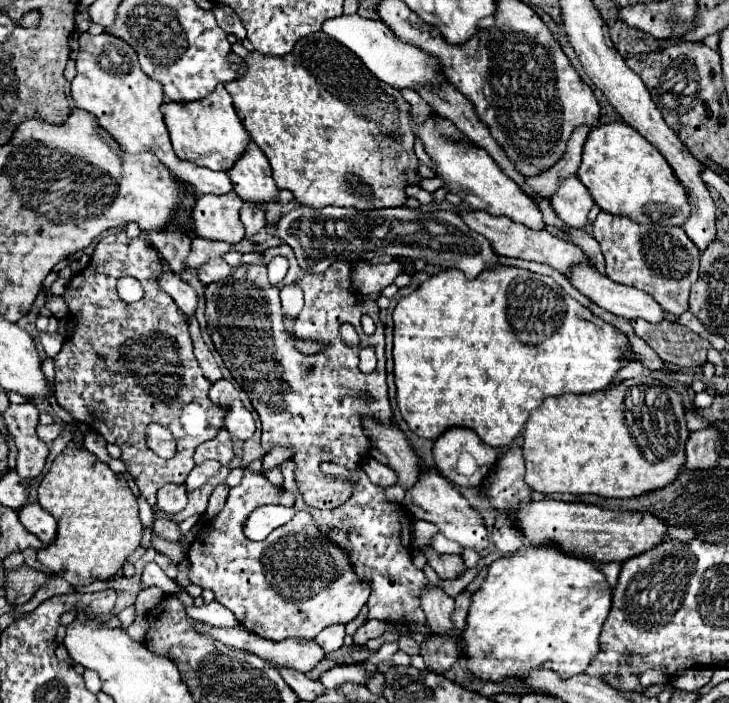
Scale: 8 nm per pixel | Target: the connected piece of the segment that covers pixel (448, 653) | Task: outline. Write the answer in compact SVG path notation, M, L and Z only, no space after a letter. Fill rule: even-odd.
M432 633L424 643L422 643L422 649L420 649L422 657L424 657L424 663L430 671L436 671L436 673L444 673L448 671L456 659L458 659L458 645L450 639L446 639L444 635L436 635Z

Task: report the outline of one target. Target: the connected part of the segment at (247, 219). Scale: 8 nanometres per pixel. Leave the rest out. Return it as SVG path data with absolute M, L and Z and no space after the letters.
M242 205L240 217L246 229L246 239L256 235L260 229L266 227L265 219L266 207L254 207L254 205Z

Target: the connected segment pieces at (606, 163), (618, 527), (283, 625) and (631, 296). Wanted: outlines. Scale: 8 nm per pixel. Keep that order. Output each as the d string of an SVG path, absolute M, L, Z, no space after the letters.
M614 121L590 131L576 175L588 187L596 205L606 213L624 215L640 225L658 223L676 227L682 227L690 217L688 193L668 161L652 143L626 123Z
M540 499L522 505L514 513L516 525L524 531L530 543L540 545L554 541L566 553L574 553L580 557L592 557L592 561L610 563L610 561L626 561L636 557L656 545L660 545L670 529L664 521L656 521L652 513L630 513L630 511L612 511L600 509L596 505L586 503L566 503L554 499Z
M246 473L242 477L242 483L232 487L226 499L226 505L222 513L212 519L204 521L200 525L200 531L190 547L188 559L192 563L190 567L190 581L200 585L202 589L214 591L214 599L220 601L224 607L228 607L238 623L246 627L252 633L258 633L260 637L268 639L288 639L288 637L300 637L300 639L314 639L322 629L336 623L348 623L352 621L362 605L370 597L370 585L356 577L348 563L346 551L338 549L332 541L328 541L314 525L314 519L306 511L298 511L288 523L274 529L264 541L256 543L250 541L244 535L244 523L248 515L258 509L260 505L294 505L294 495L270 485L270 481L260 473Z
M580 265L572 271L570 283L602 309L620 315L624 319L640 317L650 323L660 323L666 317L664 309L656 305L654 297L646 297L644 291L638 291L634 287L614 283L606 275L600 275L598 271L586 265Z

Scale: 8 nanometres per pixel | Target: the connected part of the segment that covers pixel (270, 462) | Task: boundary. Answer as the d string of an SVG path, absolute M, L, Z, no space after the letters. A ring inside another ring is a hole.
M280 447L274 449L274 451L270 451L270 453L266 453L264 459L262 459L262 469L260 469L260 473L266 475L266 471L278 467L282 461L286 461L286 459L290 459L290 457L292 457L292 451L280 449Z

